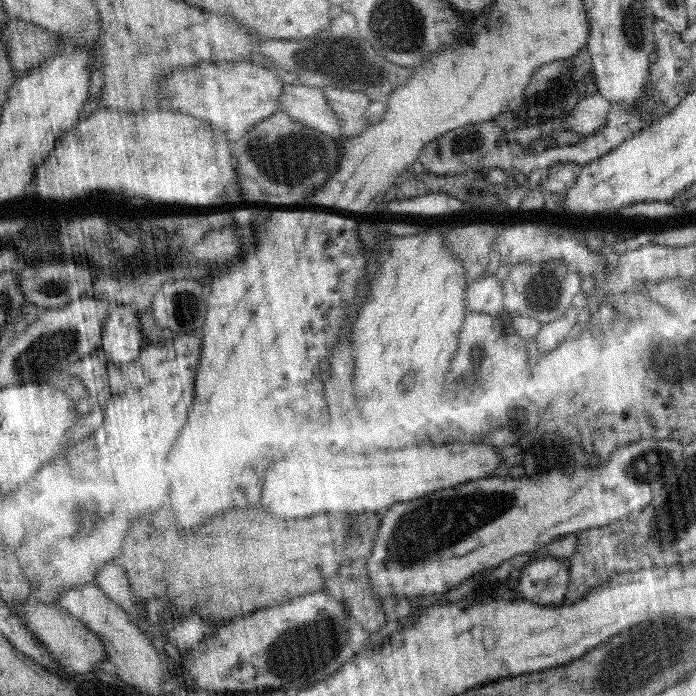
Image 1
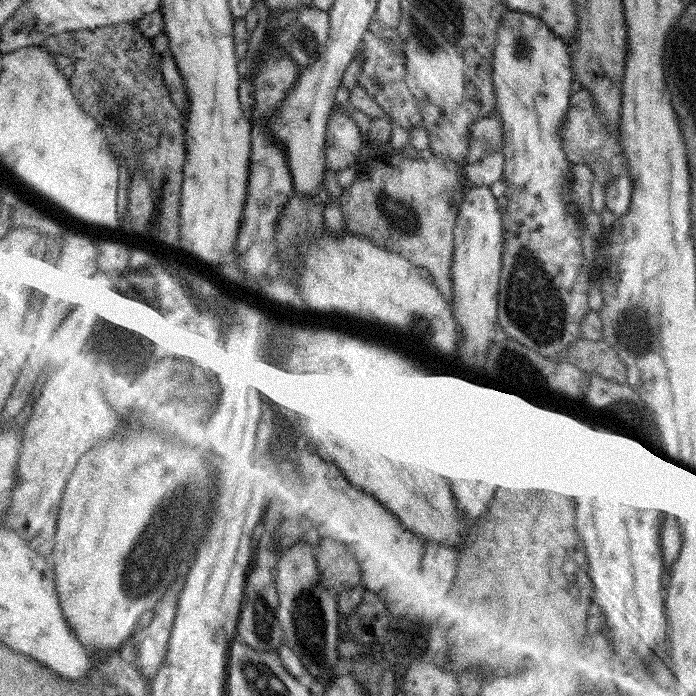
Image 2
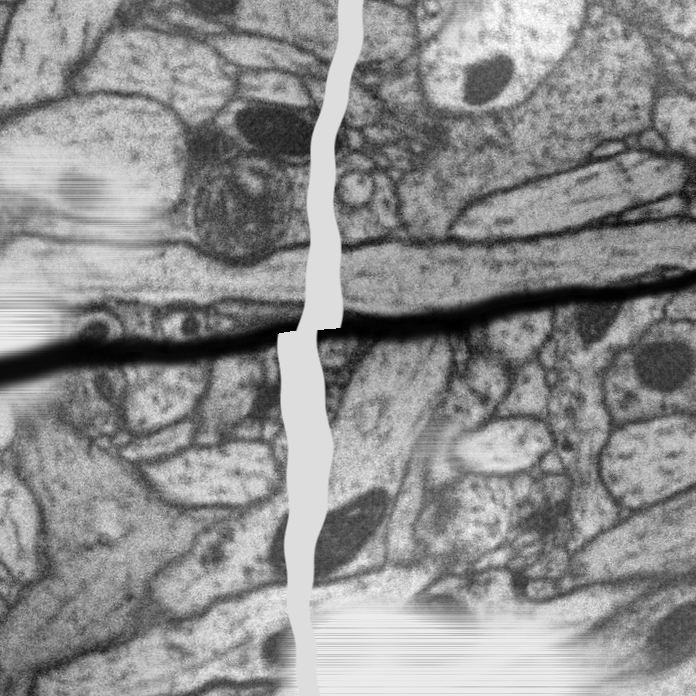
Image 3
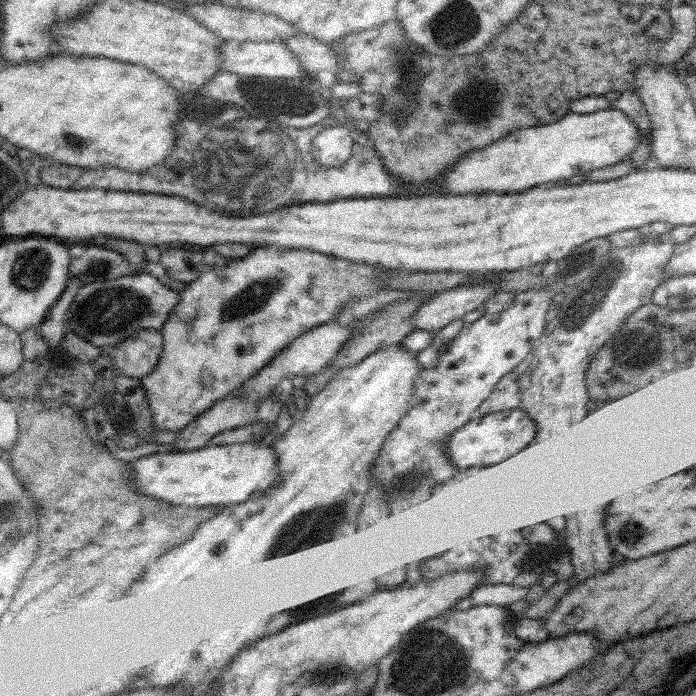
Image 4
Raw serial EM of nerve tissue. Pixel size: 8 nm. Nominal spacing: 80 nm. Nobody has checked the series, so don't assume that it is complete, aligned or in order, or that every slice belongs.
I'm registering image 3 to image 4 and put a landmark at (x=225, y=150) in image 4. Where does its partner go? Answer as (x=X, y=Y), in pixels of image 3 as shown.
(x=226, y=188)

